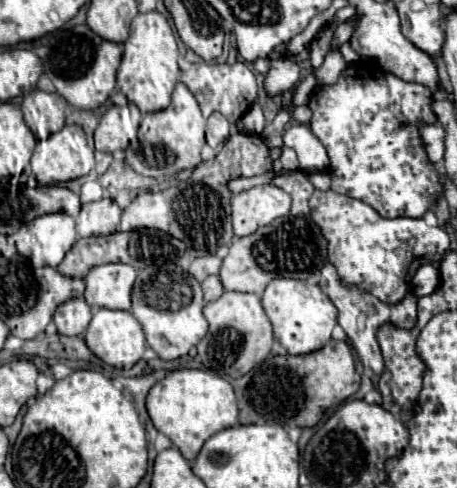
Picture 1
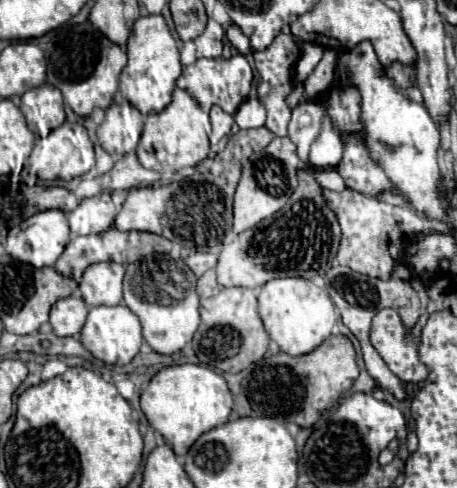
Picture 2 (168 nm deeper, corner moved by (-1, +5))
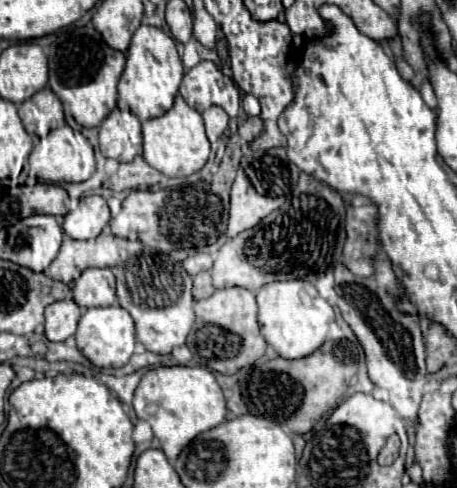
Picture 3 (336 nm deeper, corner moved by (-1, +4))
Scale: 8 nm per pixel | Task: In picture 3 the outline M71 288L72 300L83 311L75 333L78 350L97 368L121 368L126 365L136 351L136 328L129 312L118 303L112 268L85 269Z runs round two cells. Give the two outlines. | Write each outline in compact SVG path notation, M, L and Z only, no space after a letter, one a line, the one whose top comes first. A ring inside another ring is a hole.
M110 267L85 269L71 288L71 298L82 311L119 305L116 296L116 277Z
M108 305L108 307L84 310L81 319L79 319L75 339L81 354L97 368L121 368L130 361L136 351L135 323L129 312L121 305Z

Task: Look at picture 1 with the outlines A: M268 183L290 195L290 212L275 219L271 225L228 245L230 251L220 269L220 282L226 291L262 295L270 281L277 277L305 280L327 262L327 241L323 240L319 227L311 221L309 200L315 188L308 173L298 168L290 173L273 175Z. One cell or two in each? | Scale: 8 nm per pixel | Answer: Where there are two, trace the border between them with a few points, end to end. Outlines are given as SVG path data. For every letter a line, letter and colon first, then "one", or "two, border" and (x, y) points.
A: one

